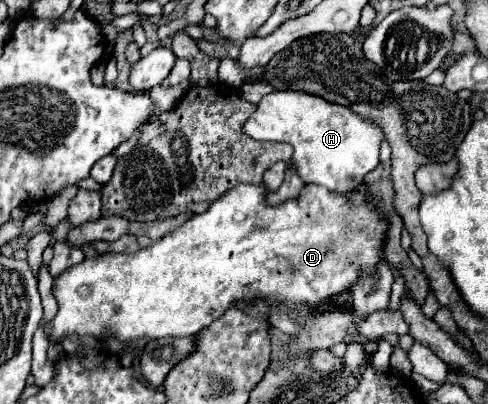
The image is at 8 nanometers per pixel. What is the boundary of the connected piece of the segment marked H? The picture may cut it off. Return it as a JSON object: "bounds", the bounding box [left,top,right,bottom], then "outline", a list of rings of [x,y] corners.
{"bounds":[242,91,384,193],"outline":[[[274,91],[258,103],[242,133],[254,141],[284,141],[292,145],[292,171],[304,181],[326,187],[332,193],[350,193],[378,165],[378,149],[384,133],[376,121],[364,121],[344,105],[330,103],[316,95],[296,91]]]}

